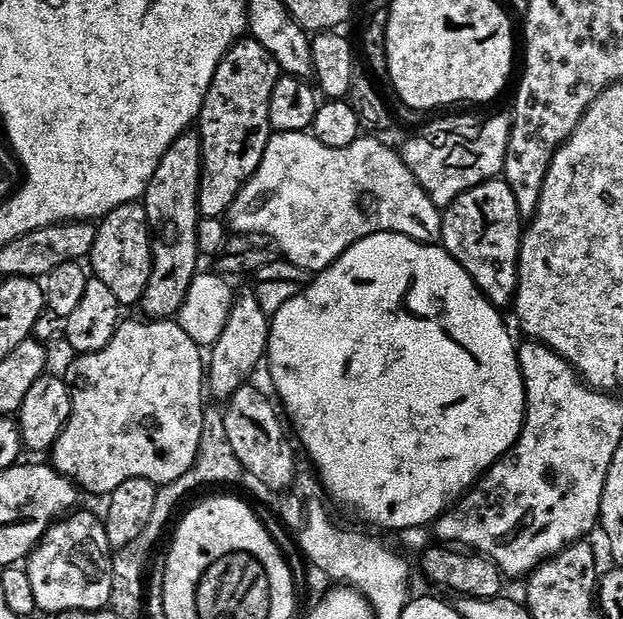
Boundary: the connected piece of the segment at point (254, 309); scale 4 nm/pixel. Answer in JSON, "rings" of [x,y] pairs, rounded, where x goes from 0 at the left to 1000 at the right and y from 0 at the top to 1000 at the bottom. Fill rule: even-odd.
{"rings":[[[382,473],[374,485],[374,496],[364,511],[364,530],[358,530],[358,543],[332,572],[332,630],[348,643],[372,645],[374,635],[398,614],[413,590],[421,590],[432,561],[433,509],[422,504],[411,473]]]}

